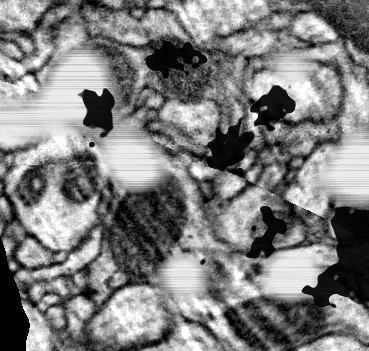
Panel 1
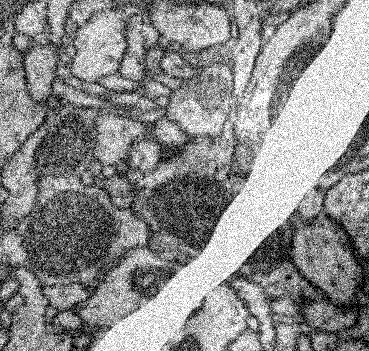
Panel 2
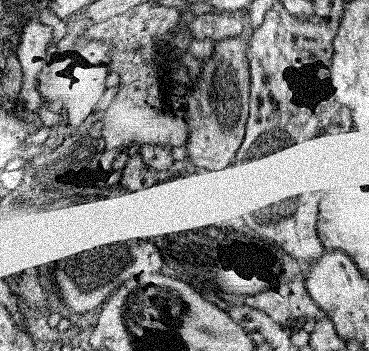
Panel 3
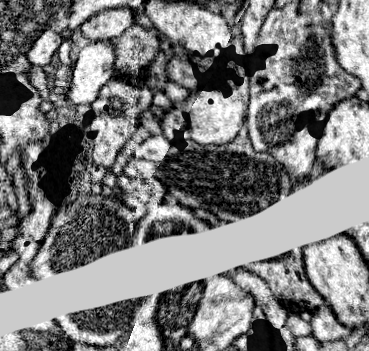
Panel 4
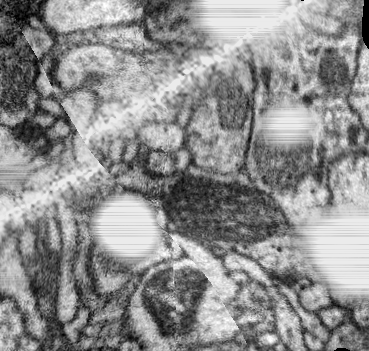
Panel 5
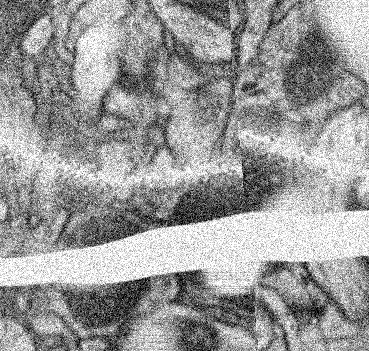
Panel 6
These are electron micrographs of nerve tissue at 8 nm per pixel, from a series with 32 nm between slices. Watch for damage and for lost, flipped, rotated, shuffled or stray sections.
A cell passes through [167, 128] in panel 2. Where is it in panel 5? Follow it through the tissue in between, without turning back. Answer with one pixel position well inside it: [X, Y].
[170, 138]

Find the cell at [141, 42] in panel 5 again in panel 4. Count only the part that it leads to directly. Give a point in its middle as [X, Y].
[103, 24]

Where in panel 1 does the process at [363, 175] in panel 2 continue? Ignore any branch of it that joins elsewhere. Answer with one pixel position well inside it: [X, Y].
[193, 349]

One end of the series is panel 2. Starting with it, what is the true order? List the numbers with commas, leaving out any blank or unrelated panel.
2, 1, 6, 4, 3, 5

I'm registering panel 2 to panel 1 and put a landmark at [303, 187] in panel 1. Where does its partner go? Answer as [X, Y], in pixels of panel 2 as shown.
[190, 34]

